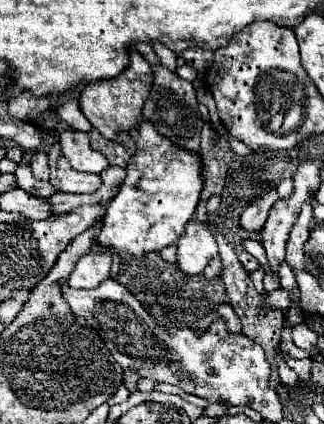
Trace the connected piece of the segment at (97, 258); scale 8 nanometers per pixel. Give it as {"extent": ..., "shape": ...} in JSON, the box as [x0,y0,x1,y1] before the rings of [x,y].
{"extent":[69,250,111,288],"shape":[[[109,250],[87,252],[77,260],[77,264],[69,276],[69,286],[71,288],[95,288],[105,278],[109,278],[109,268],[111,268]]]}

